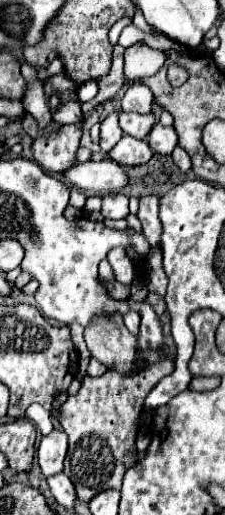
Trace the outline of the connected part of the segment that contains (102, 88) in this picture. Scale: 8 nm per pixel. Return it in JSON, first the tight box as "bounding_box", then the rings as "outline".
{"bounding_box":[81,45,125,113],"outline":[[[115,45],[111,69],[109,69],[109,73],[107,73],[105,77],[97,79],[99,93],[97,93],[97,97],[95,97],[95,99],[91,99],[91,101],[87,101],[87,103],[83,103],[83,105],[81,105],[83,113],[93,111],[93,109],[95,109],[97,105],[101,105],[103,101],[107,101],[107,99],[115,97],[115,95],[117,95],[117,91],[121,89],[121,85],[123,85],[123,51],[125,51],[125,49],[123,49],[121,45]]]}

